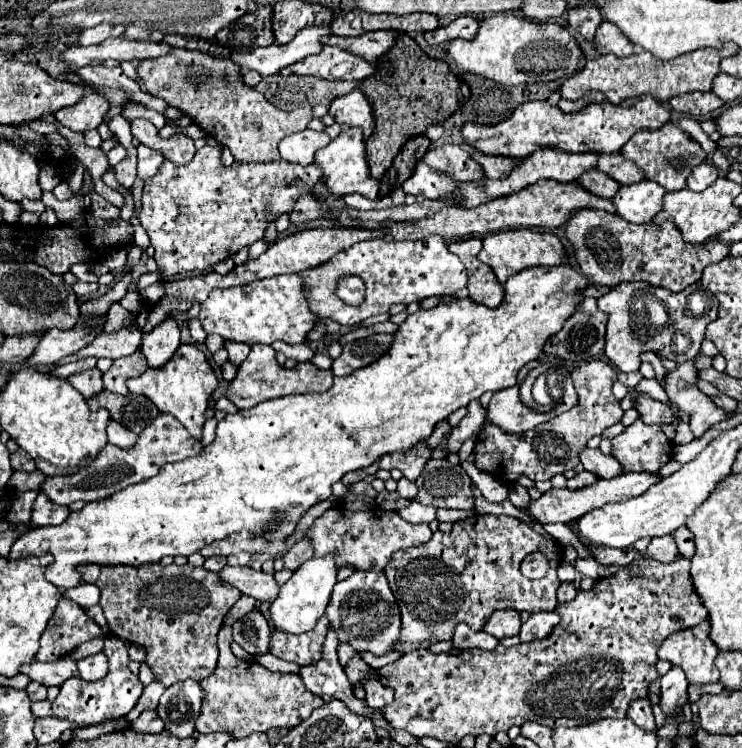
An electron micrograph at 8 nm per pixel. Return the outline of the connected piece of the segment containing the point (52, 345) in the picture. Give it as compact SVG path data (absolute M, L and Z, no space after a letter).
M76 326L72 330L58 330L58 328L46 330L38 342L34 354L26 360L26 364L36 366L36 368L52 366L60 358L74 354L80 348L88 346L94 340L94 336L96 336L96 332L86 330L86 326Z

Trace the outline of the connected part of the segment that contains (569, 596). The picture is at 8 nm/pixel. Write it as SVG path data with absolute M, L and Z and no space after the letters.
M562 582L558 588L558 602L570 602L576 596L576 588L572 582Z

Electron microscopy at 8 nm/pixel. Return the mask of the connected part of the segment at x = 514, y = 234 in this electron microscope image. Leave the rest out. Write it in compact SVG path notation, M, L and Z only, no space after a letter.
M518 228L518 230L504 230L504 232L496 232L484 238L484 246L478 254L478 258L488 264L496 278L504 284L510 276L526 270L526 268L534 268L534 266L560 266L564 264L564 246L558 240L558 236L550 234L550 232L534 232L530 228Z

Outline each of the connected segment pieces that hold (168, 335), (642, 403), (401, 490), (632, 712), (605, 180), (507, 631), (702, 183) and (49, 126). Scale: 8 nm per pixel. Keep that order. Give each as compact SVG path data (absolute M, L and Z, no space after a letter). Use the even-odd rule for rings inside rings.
M172 318L156 326L152 334L146 334L142 338L142 354L146 356L150 368L164 366L178 350L178 346L180 346L180 330Z
M638 396L636 398L636 410L640 412L640 418L644 420L644 424L672 424L674 422L674 410L670 404L652 400L650 396Z
M400 478L400 480L398 480L398 494L400 494L402 498L406 498L406 500L412 500L412 498L416 498L416 494L418 494L418 486L416 486L414 482L406 480L406 478Z
M648 698L634 700L628 708L628 718L642 730L656 730L656 722L654 722L654 714Z
M598 170L584 172L576 180L576 184L580 184L584 190L588 190L590 194L596 194L600 198L610 198L620 188L620 184L616 180L612 180L610 176L606 176L604 172L598 172Z
M512 608L508 610L496 610L488 622L484 624L484 632L492 634L494 638L506 638L506 636L516 636L520 632L520 614Z
M702 162L702 164L698 164L696 168L692 168L692 172L690 172L690 176L688 176L688 182L686 182L686 188L690 188L692 192L702 192L702 190L706 190L716 178L718 178L716 166L712 166L712 164L708 164L708 162Z
M34 120L34 122L30 122L30 128L32 128L34 132L38 132L38 134L42 134L42 136L48 136L48 134L58 132L56 126L54 126L52 122L46 122L46 120Z

